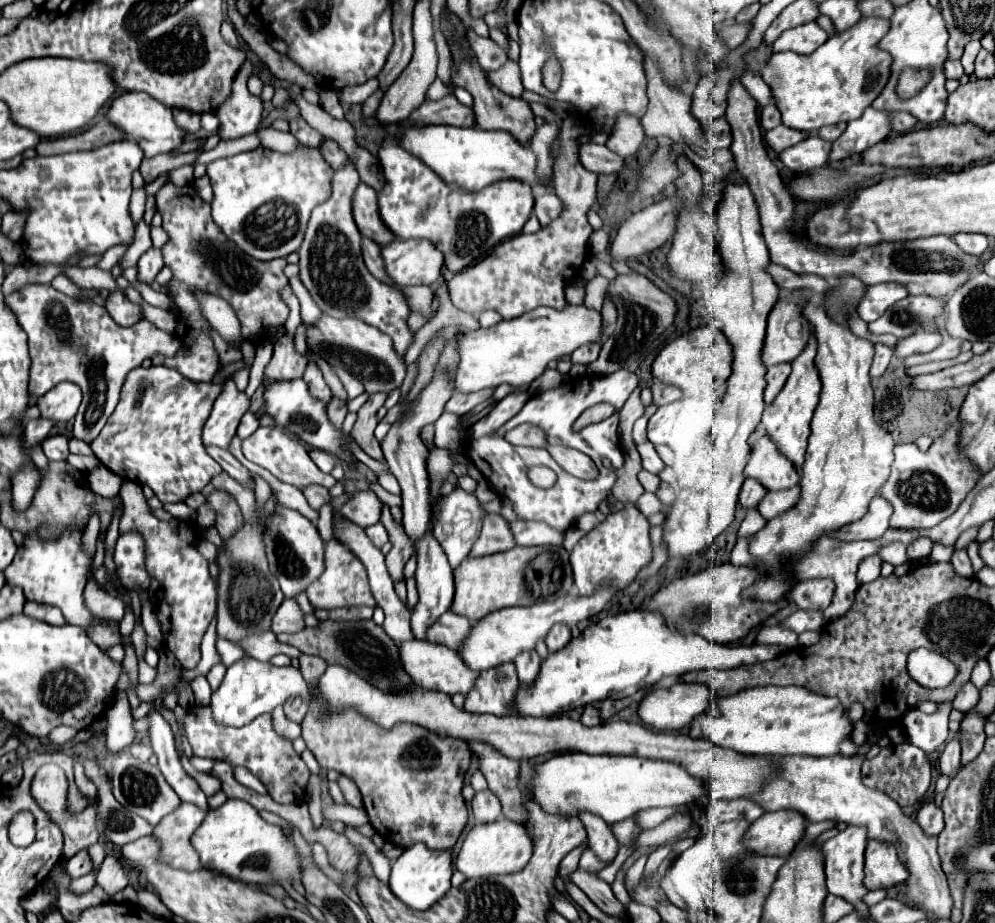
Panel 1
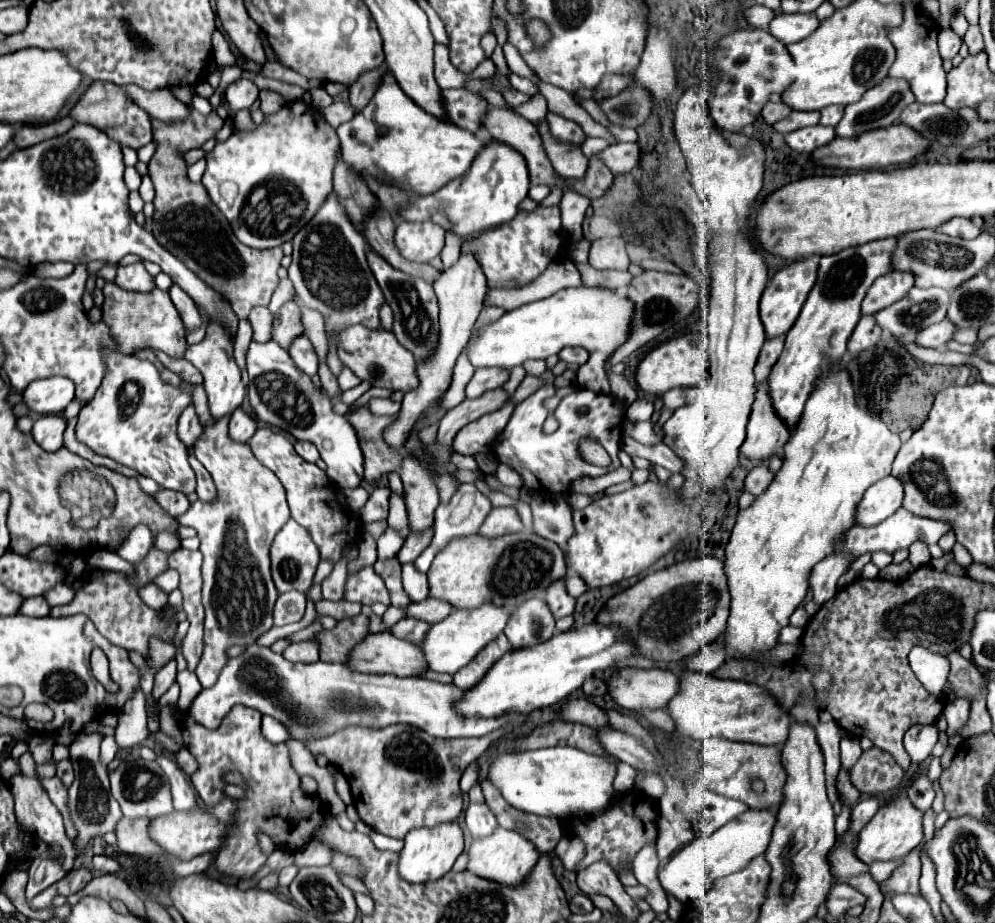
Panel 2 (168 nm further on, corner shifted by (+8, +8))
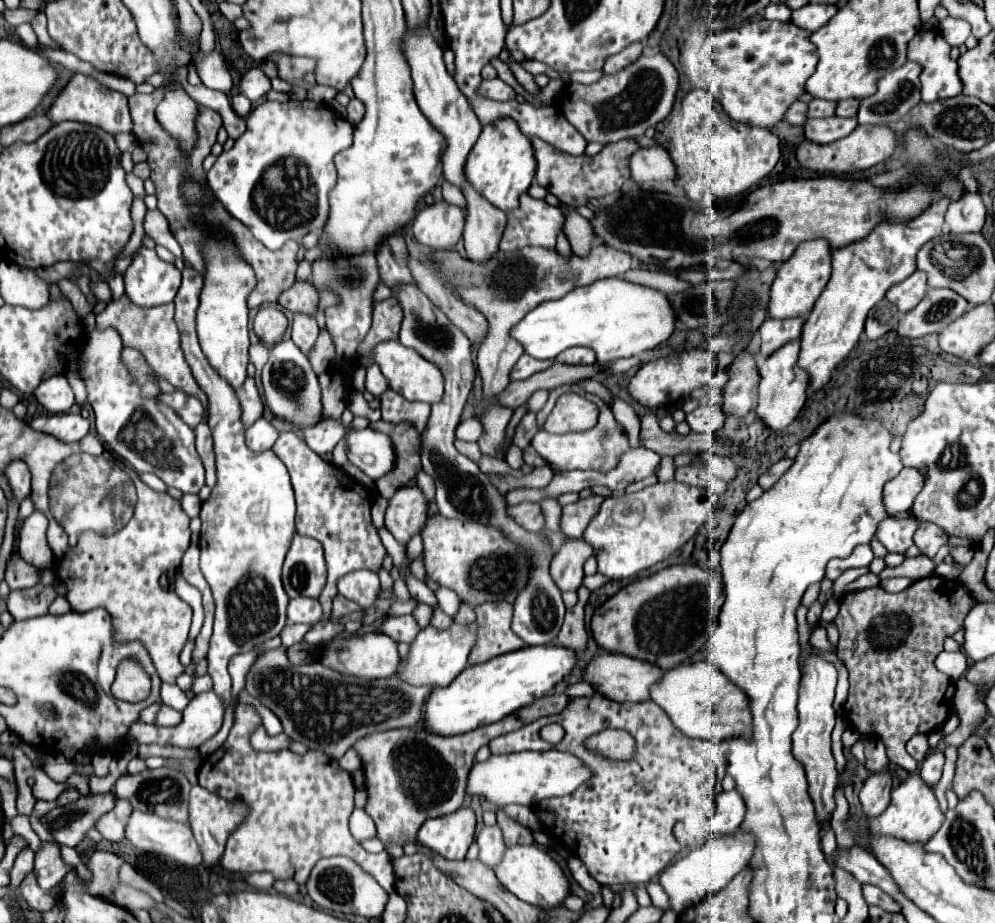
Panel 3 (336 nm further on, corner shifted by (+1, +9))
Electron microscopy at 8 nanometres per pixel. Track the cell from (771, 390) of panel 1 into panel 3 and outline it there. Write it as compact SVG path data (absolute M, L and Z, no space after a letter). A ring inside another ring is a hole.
M767 319L761 329L759 329L759 337L761 337L761 359L767 359L771 353L775 353L777 349L781 349L783 345L797 341L799 333L803 327L803 319L787 319L787 321L777 321L777 319Z

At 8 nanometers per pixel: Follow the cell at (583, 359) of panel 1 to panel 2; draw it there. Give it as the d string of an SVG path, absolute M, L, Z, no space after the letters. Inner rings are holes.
M564 348L564 350L558 354L558 358L560 358L562 362L566 362L568 366L578 368L578 366L582 366L582 364L588 360L588 352L586 352L584 348Z

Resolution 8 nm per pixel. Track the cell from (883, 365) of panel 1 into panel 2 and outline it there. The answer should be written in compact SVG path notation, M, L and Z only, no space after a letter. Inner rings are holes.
M872 314L862 316L858 326L854 328L850 340L848 340L848 352L852 356L856 356L856 354L860 354L864 350L874 348L878 344L878 340L880 340L880 334L882 334L882 328L876 324L874 316Z

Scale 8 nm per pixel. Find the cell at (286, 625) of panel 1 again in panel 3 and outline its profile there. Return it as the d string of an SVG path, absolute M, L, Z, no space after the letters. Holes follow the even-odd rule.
M295 597L289 599L287 623L307 623L315 625L321 619L321 605L313 597Z

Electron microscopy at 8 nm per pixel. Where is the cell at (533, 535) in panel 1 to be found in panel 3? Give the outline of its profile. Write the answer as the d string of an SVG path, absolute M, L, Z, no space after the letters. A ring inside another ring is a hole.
M593 495L587 499L579 499L573 505L565 505L561 513L561 521L559 521L561 533L569 539L581 539L583 529L587 527L587 523L591 521L591 517L595 515L601 503L603 503L603 497Z

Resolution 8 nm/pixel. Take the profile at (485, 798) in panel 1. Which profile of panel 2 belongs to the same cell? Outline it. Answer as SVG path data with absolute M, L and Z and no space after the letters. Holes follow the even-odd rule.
M470 804L466 810L466 826L472 838L486 838L498 828L498 822L486 804Z

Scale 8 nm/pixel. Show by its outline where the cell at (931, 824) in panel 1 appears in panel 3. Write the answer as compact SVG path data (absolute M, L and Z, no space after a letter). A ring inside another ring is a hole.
M935 751L927 757L927 761L921 763L921 779L929 785L929 787L935 787L941 779L941 771L943 771L943 761L945 761L945 755L941 751Z

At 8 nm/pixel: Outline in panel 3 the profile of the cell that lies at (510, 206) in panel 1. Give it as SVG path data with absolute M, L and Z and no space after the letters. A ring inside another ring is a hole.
M499 119L491 125L485 125L481 137L467 157L465 177L467 181L471 181L471 187L477 193L481 193L491 205L495 205L503 213L517 209L521 193L525 193L535 179L535 157L531 139L525 137L511 119Z

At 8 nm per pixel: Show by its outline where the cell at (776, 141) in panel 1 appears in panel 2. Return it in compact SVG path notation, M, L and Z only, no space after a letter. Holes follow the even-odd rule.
M794 110L788 118L780 120L778 124L774 124L774 128L780 134L788 134L788 132L794 132L794 130L804 128L804 126L814 126L814 124L818 124L818 120L820 120L820 112L818 110L810 110L810 112Z

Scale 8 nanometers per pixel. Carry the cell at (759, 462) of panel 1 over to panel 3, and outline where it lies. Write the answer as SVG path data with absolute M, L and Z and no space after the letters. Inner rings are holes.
M793 341L775 351L765 363L759 365L761 383L755 413L769 431L783 431L787 425L791 425L807 401L807 373L795 367L797 357L799 357L799 341Z

